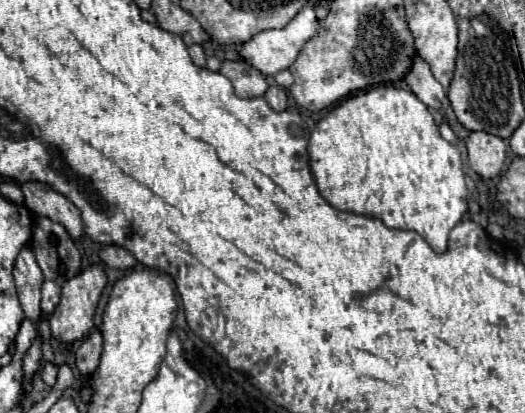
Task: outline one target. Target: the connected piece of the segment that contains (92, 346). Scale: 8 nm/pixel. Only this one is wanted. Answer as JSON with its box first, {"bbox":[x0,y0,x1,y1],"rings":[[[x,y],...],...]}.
{"bbox":[76,330,104,376],"rings":[[[96,330],[76,350],[76,366],[84,376],[92,374],[98,368],[98,362],[102,356],[102,346],[104,346],[102,344],[102,332]]]}

